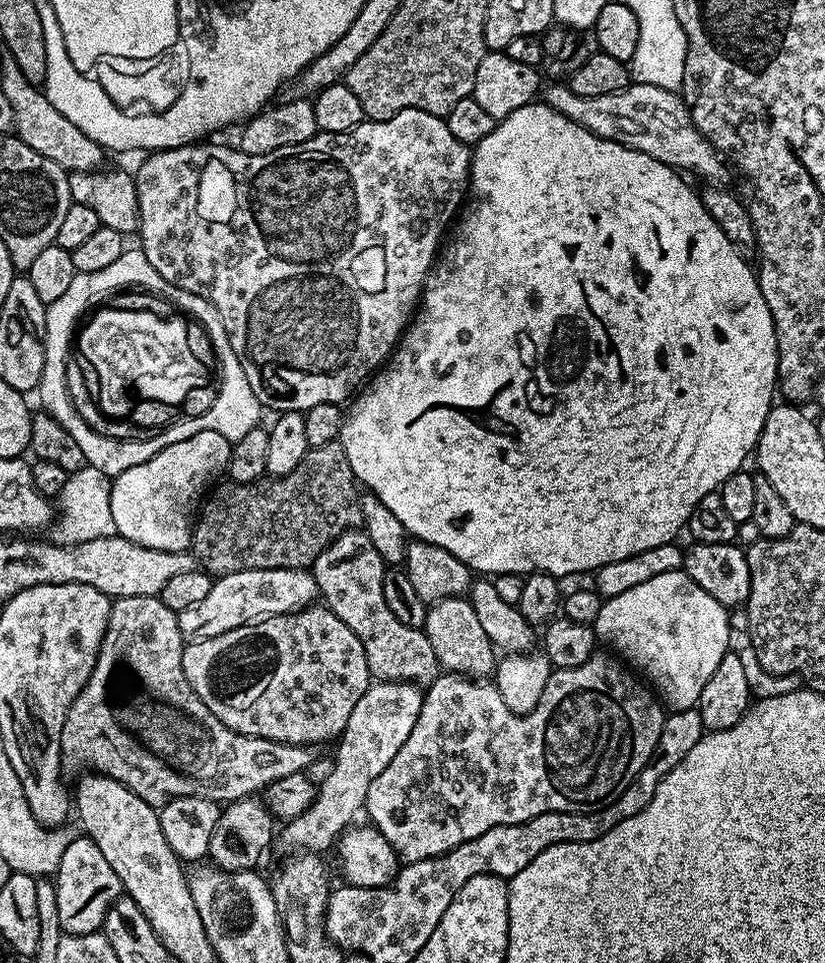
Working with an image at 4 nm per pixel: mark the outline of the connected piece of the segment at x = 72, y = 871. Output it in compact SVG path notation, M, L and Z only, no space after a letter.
M77 835L66 846L66 854L62 854L62 862L54 874L57 892L58 920L64 934L90 934L103 929L104 919L124 892L124 883L114 874L110 862L102 850L86 835Z

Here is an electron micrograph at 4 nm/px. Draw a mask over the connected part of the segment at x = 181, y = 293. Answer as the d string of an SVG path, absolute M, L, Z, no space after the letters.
M129 247L111 266L106 266L106 270L94 270L94 274L77 272L74 282L58 298L58 302L47 305L46 330L44 331L44 349L46 350L46 362L42 366L42 378L38 389L40 396L39 407L66 429L70 438L78 442L78 447L82 449L87 467L102 470L102 474L115 478L130 466L139 466L142 462L150 462L154 454L166 450L166 446L174 446L174 442L182 442L202 430L214 430L222 434L226 439L233 442L246 438L250 430L254 430L261 423L260 412L262 406L258 398L254 398L254 390L250 390L250 382L246 382L246 374L242 374L242 366L234 354L234 349L230 346L230 338L226 335L226 326L222 326L222 318L218 310L206 298L198 294L190 294L190 290L172 288L170 300L179 311L185 316L197 320L204 327L205 337L215 355L218 365L218 391L214 402L202 414L181 419L173 422L157 431L155 434L148 434L145 440L128 440L129 438L117 438L114 436L103 436L96 431L87 420L83 420L78 414L78 410L72 405L72 399L68 396L68 383L66 382L66 366L68 365L68 353L74 344L74 333L81 323L82 317L89 311L88 304L99 305L107 292L112 292L115 288L145 288L152 294L164 294L169 291L170 285L154 266L146 258L146 254L139 247Z

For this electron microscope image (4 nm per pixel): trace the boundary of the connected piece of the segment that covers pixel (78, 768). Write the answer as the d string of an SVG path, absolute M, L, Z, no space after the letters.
M122 596L112 600L112 612L109 614L109 622L106 626L105 636L102 638L101 648L98 650L97 661L94 662L93 672L90 674L84 689L74 698L69 713L66 714L65 725L62 726L60 754L62 768L65 773L83 773L87 769L84 767L89 764L92 767L89 769L95 770L99 775L109 776L118 782L122 782L131 792L138 794L138 798L145 800L147 804L163 806L179 796L201 796L207 800L217 802L242 800L259 793L268 785L276 782L278 778L286 778L289 774L306 772L307 767L318 757L315 747L306 744L283 744L282 742L274 742L266 738L247 736L241 732L235 732L227 728L208 709L206 702L202 702L202 698L198 698L194 686L190 686L190 682L186 678L186 670L182 670L182 654L184 653L185 643L176 621L176 613L171 612L161 602L159 596Z

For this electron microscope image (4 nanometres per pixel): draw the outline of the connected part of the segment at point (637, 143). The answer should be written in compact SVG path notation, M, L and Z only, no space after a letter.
M552 82L543 89L542 100L543 96L553 113L578 122L578 126L590 130L595 136L642 150L642 154L650 154L650 158L685 173L697 172L708 182L724 182L722 180L728 176L729 165L725 157L700 133L698 126L694 126L683 95L662 90L662 86L632 82L621 92L602 94L602 98L582 98L574 94L567 83Z

